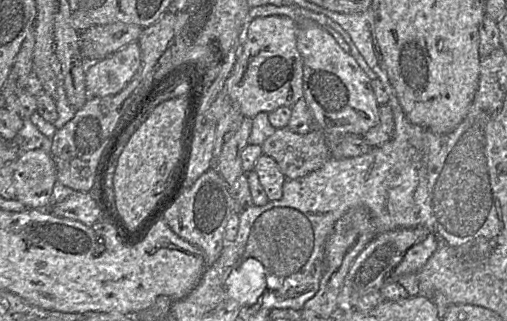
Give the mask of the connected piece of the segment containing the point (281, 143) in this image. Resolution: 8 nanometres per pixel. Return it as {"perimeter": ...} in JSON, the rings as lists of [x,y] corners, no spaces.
{"perimeter":[[[288,127],[279,128],[261,145],[262,153],[273,158],[287,179],[297,179],[320,169],[330,157],[324,134],[313,127],[307,134],[298,134]]]}

